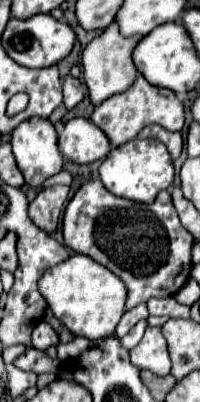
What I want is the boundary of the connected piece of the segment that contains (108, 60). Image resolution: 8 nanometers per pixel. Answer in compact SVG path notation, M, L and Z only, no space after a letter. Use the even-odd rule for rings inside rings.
M111 24L101 36L97 36L95 40L91 40L83 54L81 54L81 64L83 64L83 80L87 84L87 90L89 90L89 100L93 106L101 104L103 100L107 100L109 96L113 94L121 94L125 92L133 80L137 78L137 70L133 66L133 60L131 60L131 52L133 48L137 46L141 36L129 36L129 38L123 38L119 32L117 32L117 24Z

